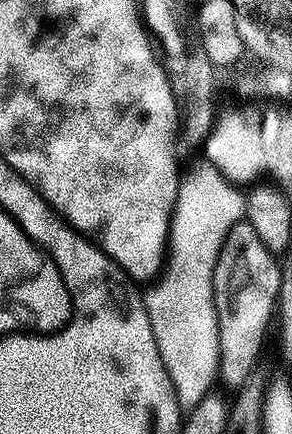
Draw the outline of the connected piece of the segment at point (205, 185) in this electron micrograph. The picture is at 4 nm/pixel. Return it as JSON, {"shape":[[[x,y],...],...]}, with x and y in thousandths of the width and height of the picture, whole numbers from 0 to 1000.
{"shape":[[[702,373],[688,392],[664,406],[647,406],[616,417],[606,435],[606,475],[592,482],[592,507],[579,516],[579,560],[572,565],[572,597],[558,611],[551,650],[493,684],[497,712],[517,733],[517,760],[531,770],[531,788],[545,797],[545,816],[558,825],[558,843],[572,843],[572,862],[586,880],[620,866],[620,848],[661,848],[661,866],[688,866],[688,876],[661,876],[661,912],[620,912],[606,926],[634,922],[634,945],[664,940],[675,912],[719,910],[733,885],[716,878],[716,866],[747,873],[750,853],[729,843],[729,820],[753,829],[750,770],[729,774],[729,740],[743,735],[736,696],[729,694],[729,624],[757,583],[764,558],[791,525],[829,514],[839,495],[836,440],[822,442],[815,426],[791,417],[740,382]]]}

